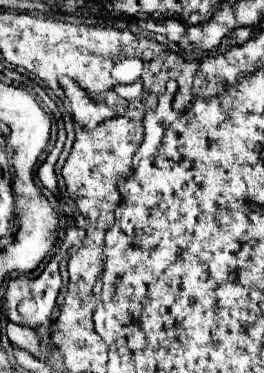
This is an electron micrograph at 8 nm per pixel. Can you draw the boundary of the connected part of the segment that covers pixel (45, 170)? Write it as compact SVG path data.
M54 147L54 149L48 153L48 157L44 159L44 163L38 167L38 179L40 179L40 183L42 183L46 189L50 189L54 195L58 195L56 175L54 175L54 163L56 163L60 151L62 151L62 147Z

